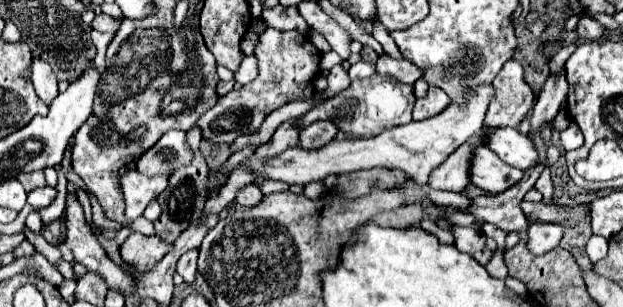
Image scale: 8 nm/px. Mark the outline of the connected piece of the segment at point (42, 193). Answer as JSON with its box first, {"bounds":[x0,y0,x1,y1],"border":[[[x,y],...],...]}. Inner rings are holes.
{"bounds":[27,186,56,209],"border":[[[44,186],[44,188],[34,188],[27,196],[27,203],[34,209],[42,209],[52,204],[56,198],[56,188]]]}

